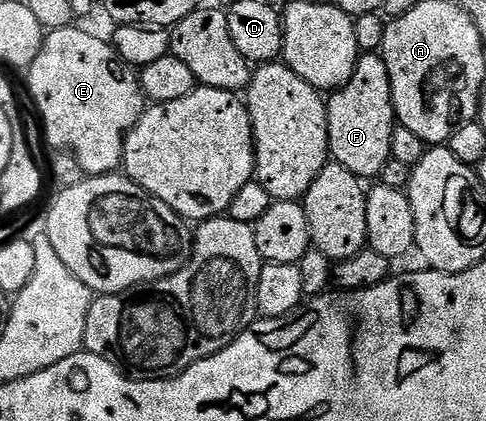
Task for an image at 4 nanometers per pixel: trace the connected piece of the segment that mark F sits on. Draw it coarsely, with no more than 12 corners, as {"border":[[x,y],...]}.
{"border":[[380,52],[328,98],[332,160],[408,190],[391,159],[393,92]]}

